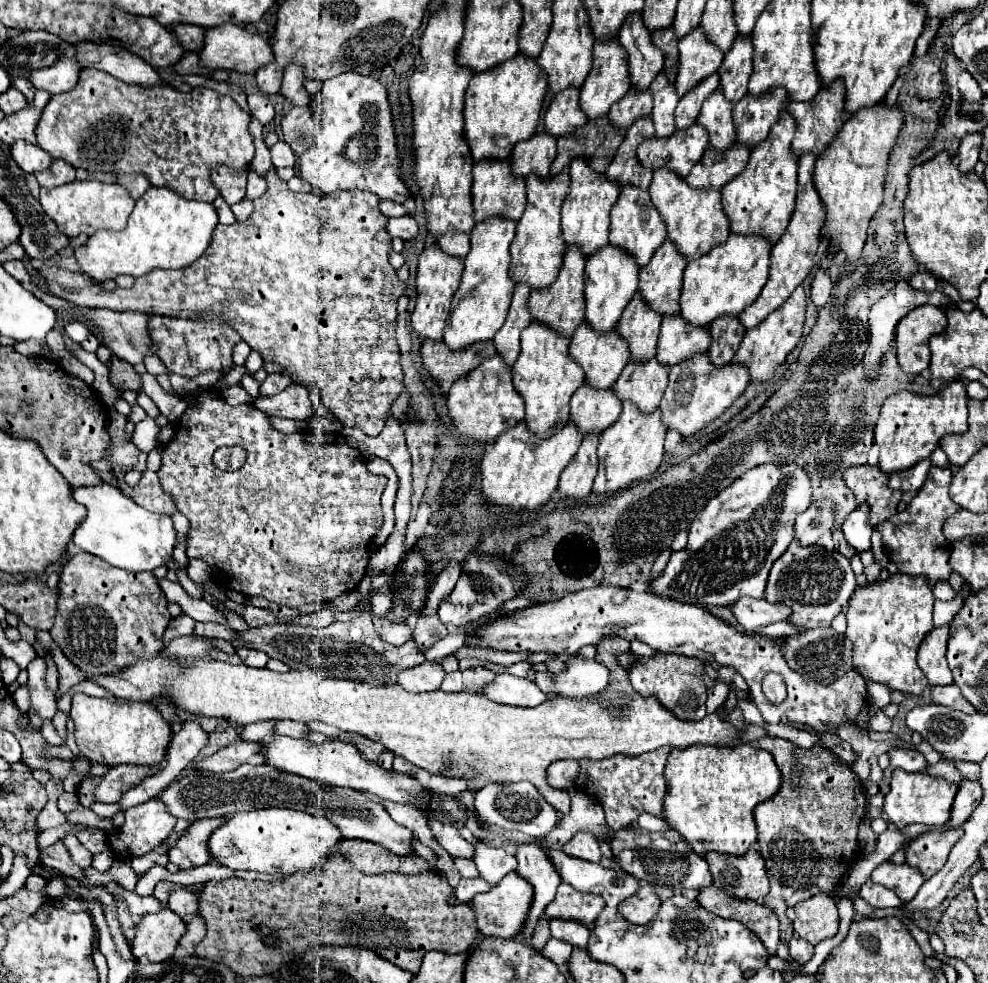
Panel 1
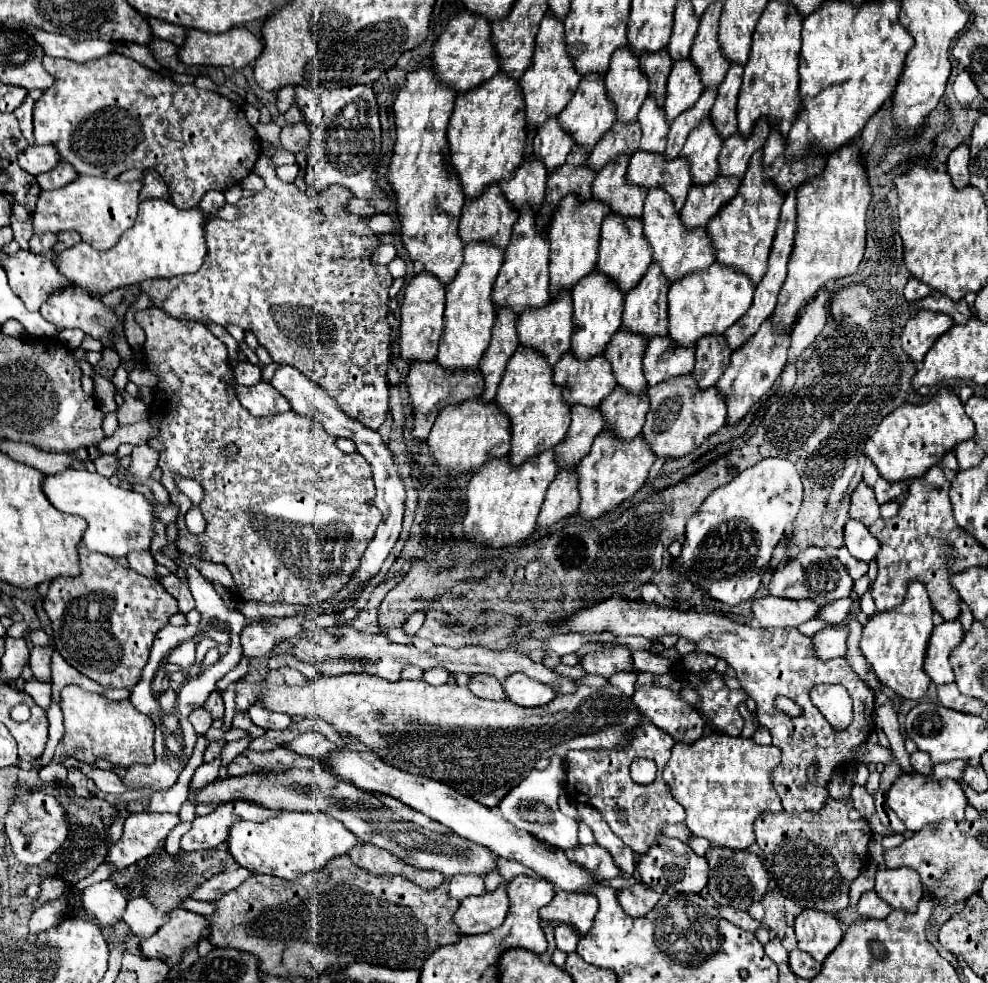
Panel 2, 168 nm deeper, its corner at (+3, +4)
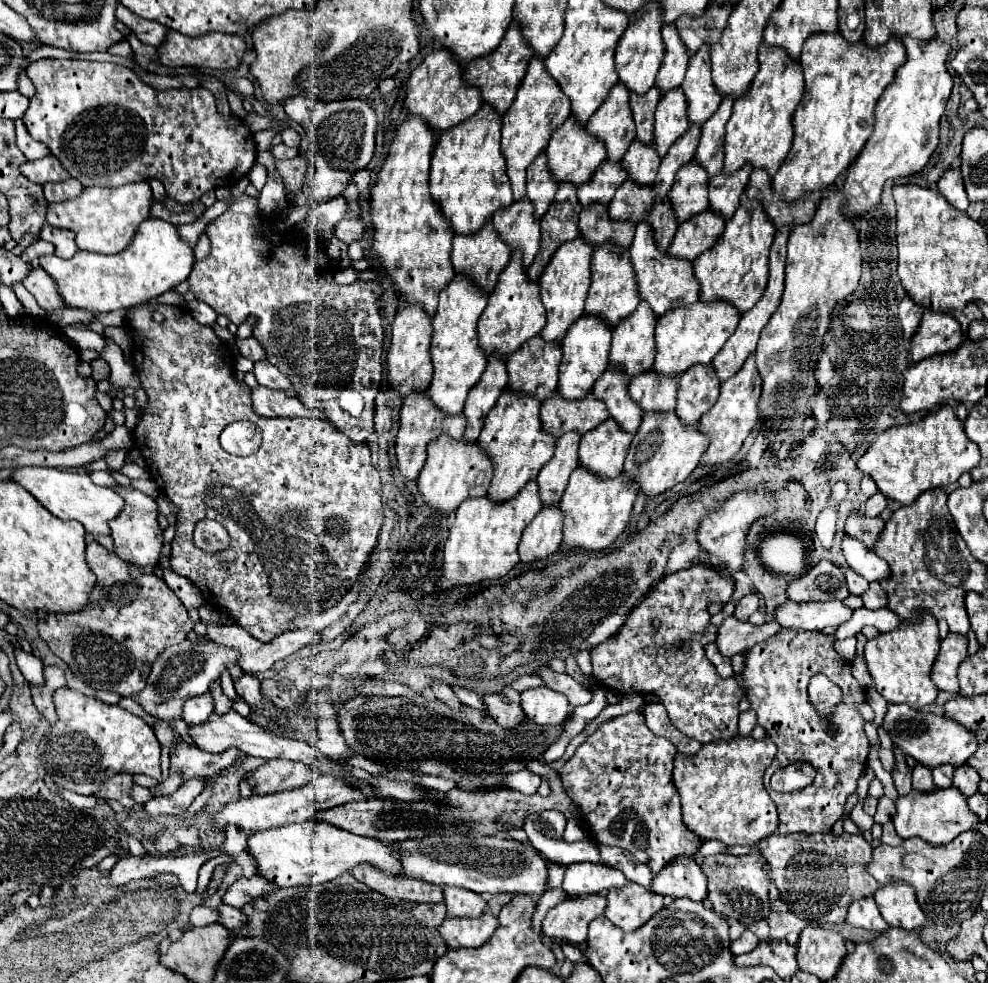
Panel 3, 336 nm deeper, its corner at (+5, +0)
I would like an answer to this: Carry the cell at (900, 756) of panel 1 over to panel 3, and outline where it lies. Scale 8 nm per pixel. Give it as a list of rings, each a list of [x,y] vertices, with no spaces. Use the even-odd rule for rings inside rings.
[[[920,763],[912,771],[912,785],[920,793],[930,793],[930,791],[936,789],[934,787],[934,781],[930,779],[930,769],[928,767],[922,767]]]

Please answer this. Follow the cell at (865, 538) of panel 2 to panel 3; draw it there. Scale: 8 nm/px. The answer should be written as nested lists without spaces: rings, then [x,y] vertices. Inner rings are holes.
[[[848,535],[842,541],[842,551],[844,557],[848,561],[848,565],[862,575],[866,581],[884,581],[890,577],[890,567],[884,559],[880,559],[874,551],[870,551],[868,547],[862,547],[862,543],[858,543],[858,539],[850,539]]]

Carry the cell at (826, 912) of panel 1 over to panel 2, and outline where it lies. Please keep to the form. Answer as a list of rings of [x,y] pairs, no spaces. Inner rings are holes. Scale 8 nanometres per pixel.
[[[804,909],[794,921],[794,931],[798,949],[810,953],[818,963],[822,963],[842,939],[840,921],[828,911]]]

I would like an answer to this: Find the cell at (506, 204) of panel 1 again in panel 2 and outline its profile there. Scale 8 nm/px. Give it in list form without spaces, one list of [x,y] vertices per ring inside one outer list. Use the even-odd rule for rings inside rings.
[[[492,183],[482,195],[466,199],[460,219],[460,237],[464,243],[488,241],[504,249],[516,219],[518,211],[504,197],[502,189]]]

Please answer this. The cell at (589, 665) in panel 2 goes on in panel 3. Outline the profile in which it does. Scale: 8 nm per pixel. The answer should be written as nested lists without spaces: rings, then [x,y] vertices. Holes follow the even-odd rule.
[[[692,565],[686,571],[678,571],[672,575],[666,575],[660,579],[642,601],[638,601],[626,623],[620,627],[620,631],[606,639],[604,643],[596,645],[590,655],[592,655],[592,677],[596,679],[598,685],[618,691],[620,695],[656,695],[660,703],[666,707],[670,721],[678,731],[682,731],[686,737],[696,739],[698,743],[712,743],[718,739],[730,739],[738,733],[738,703],[744,697],[738,683],[734,679],[722,679],[716,671],[716,667],[710,663],[710,659],[704,653],[704,647],[708,643],[716,641],[718,627],[710,623],[710,613],[708,605],[714,601],[730,601],[734,595],[736,583],[734,577],[722,575],[714,567],[708,565]],[[654,621],[660,621],[660,627],[654,627]],[[698,685],[706,685],[698,691]]]

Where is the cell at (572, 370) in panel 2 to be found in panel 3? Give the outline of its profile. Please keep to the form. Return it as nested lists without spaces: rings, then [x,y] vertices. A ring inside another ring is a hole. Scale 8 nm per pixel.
[[[556,393],[554,399],[550,399],[550,403],[542,403],[540,409],[542,429],[552,437],[560,437],[568,431],[584,435],[596,429],[606,419],[606,407],[602,407],[602,403],[598,403],[598,399],[594,399],[592,395],[578,403],[562,403]]]

